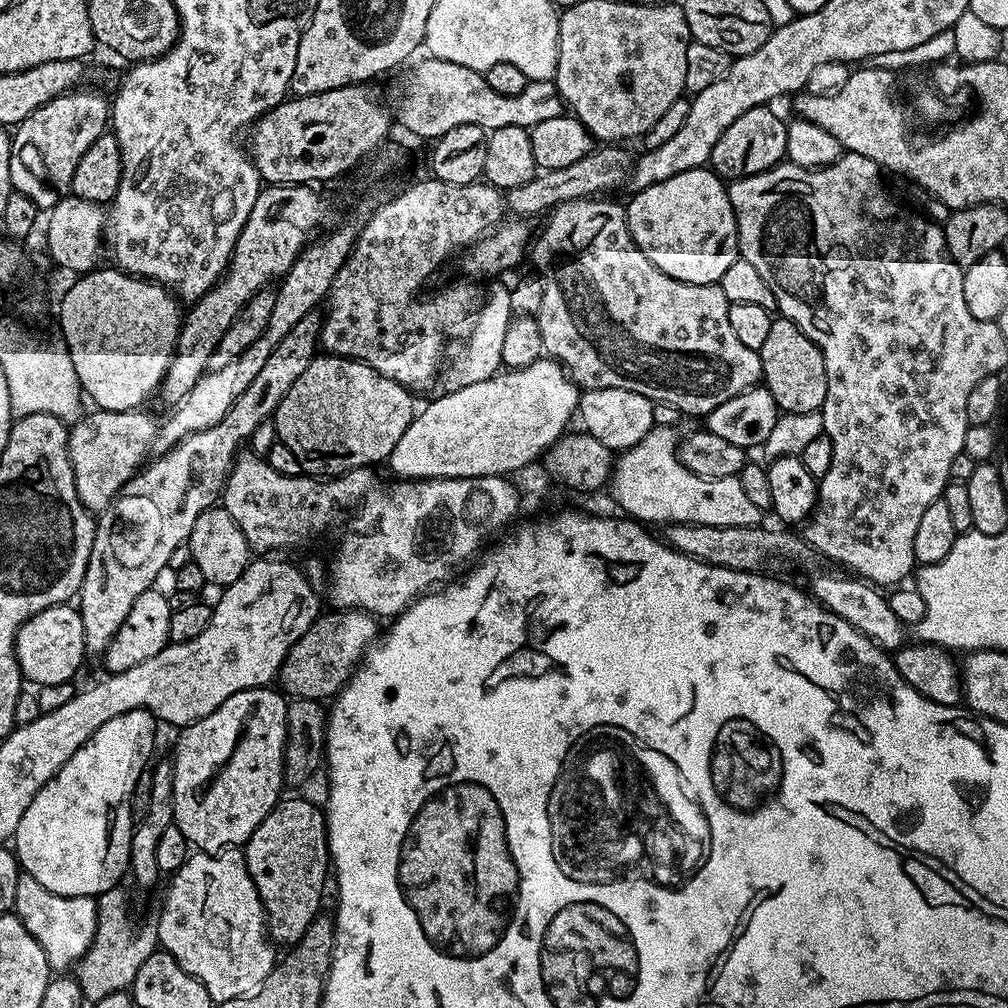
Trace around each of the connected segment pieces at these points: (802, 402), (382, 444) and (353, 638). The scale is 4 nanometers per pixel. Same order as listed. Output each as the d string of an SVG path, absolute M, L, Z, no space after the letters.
M773 319L766 342L760 347L762 384L774 398L781 413L810 414L819 412L826 402L826 362L818 346L794 322Z
M318 354L312 359L310 366L306 366L298 382L290 386L282 402L278 402L274 413L274 436L279 443L294 450L294 454L300 459L301 469L307 475L317 478L331 478L350 470L383 465L394 446L398 446L398 438L402 438L402 434L406 434L410 426L414 415L412 396L409 389L378 374L378 370L366 366L360 360Z
M328 610L317 616L310 630L288 649L280 667L279 687L298 700L328 702L339 696L353 672L360 667L365 652L377 639L376 624L377 617L355 610Z

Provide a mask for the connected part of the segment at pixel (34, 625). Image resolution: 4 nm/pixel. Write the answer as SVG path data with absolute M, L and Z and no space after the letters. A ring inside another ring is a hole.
M71 603L55 604L31 616L16 635L16 657L25 681L33 680L36 686L69 683L80 663L86 660L79 611Z

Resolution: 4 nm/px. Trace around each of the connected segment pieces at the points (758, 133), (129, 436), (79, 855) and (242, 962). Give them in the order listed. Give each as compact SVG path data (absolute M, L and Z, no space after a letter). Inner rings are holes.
M768 106L746 110L746 114L734 118L734 122L726 126L722 138L714 142L710 161L710 167L717 176L728 182L741 180L747 176L762 174L785 159L788 126L783 119L780 121L772 110Z
M144 410L90 412L81 415L71 425L68 434L68 457L74 470L78 498L88 507L89 512L99 514L110 507L126 481L131 480L149 459L152 443L156 441L158 420L147 416Z
M145 708L130 710L126 714L118 714L118 718L110 718L110 722L106 722L106 726L99 728L99 730L60 767L58 774L50 782L46 782L46 786L42 786L42 790L38 790L34 802L30 802L30 807L26 809L26 814L22 814L22 822L18 822L18 830L14 837L16 858L20 862L21 869L23 869L30 878L34 878L34 882L40 883L41 886L46 886L46 890L50 890L59 896L91 896L93 898L101 896L106 890L115 888L121 883L120 879L126 876L126 873L129 871L128 856L132 852L132 829L134 827L134 821L132 811L130 810L130 802L132 801L134 786L138 782L138 778L149 767L150 761L153 759L152 747L156 744L156 727L158 727L156 717L153 716L152 713L147 712Z
M239 847L226 848L218 853L193 851L187 862L171 873L169 880L172 881L164 896L164 909L160 912L160 920L155 921L159 947L171 954L186 974L198 978L198 982L206 986L206 994L210 994L213 1005L254 995L276 967L278 952L276 956L277 949L268 934L262 898L254 886L254 878L250 878L243 851Z

